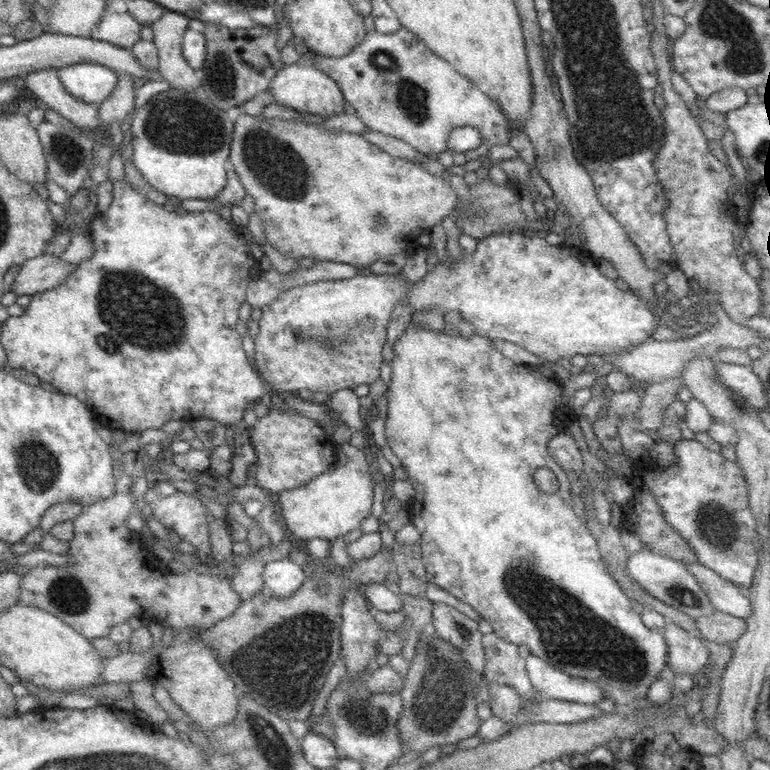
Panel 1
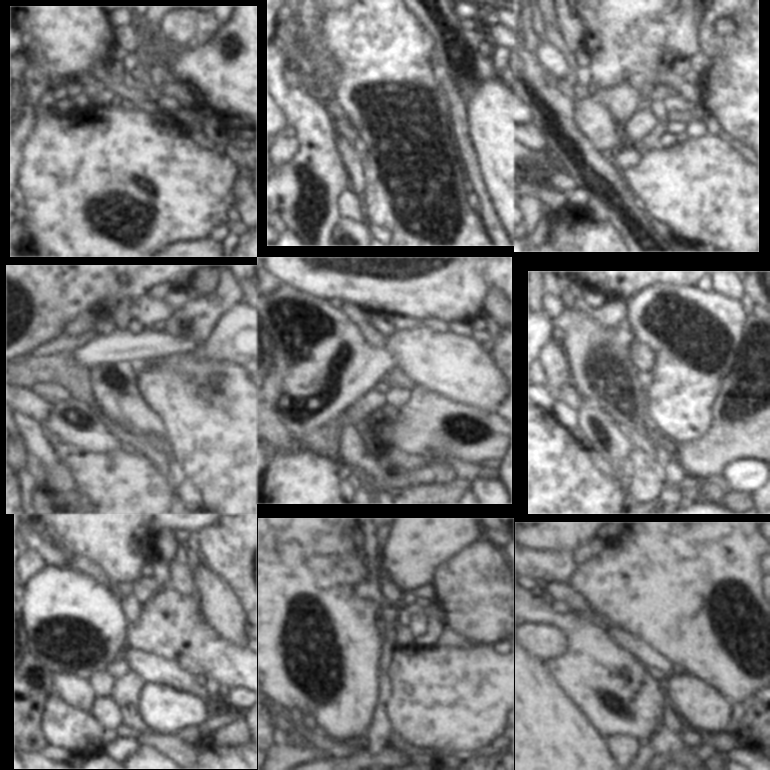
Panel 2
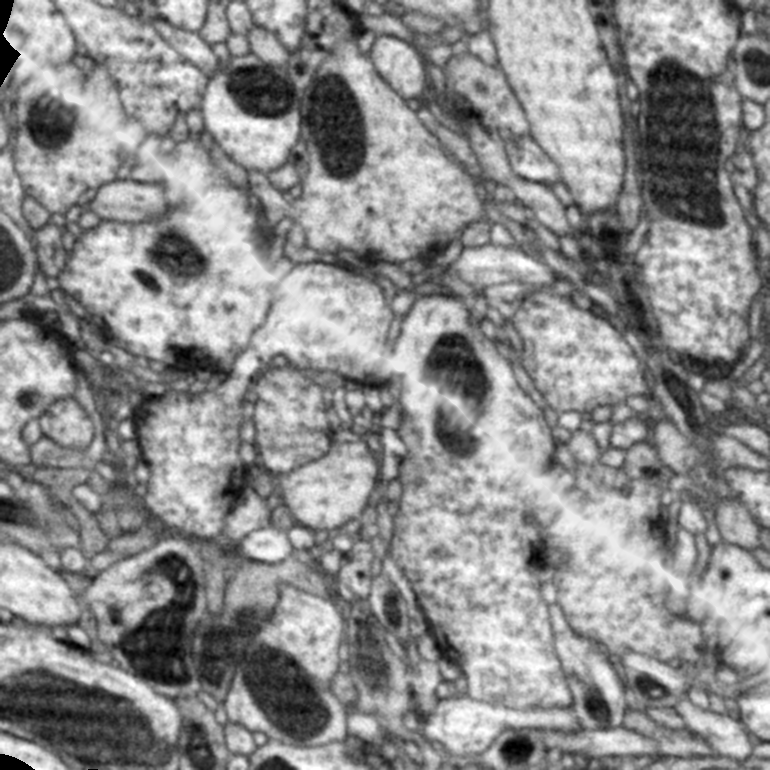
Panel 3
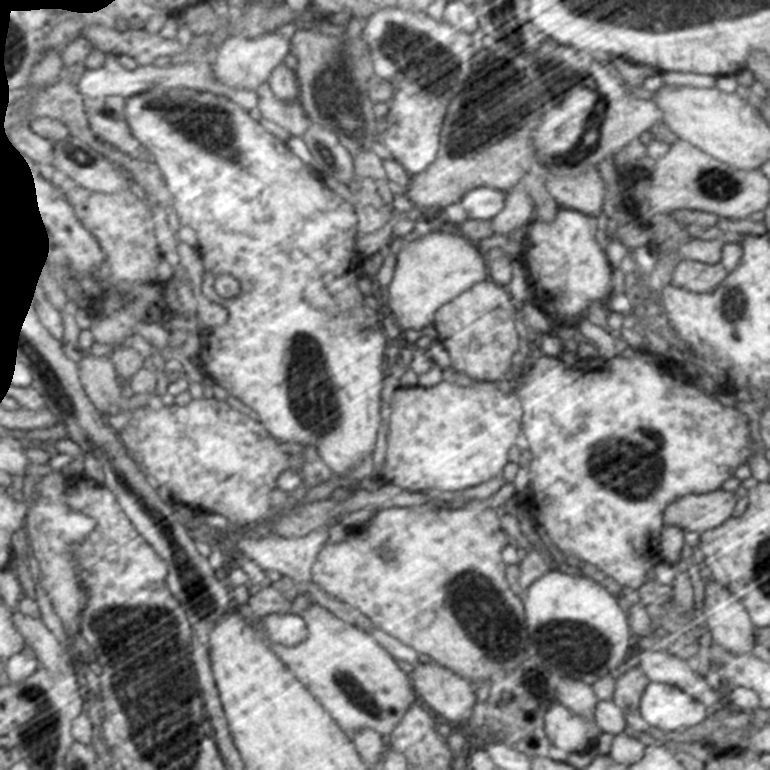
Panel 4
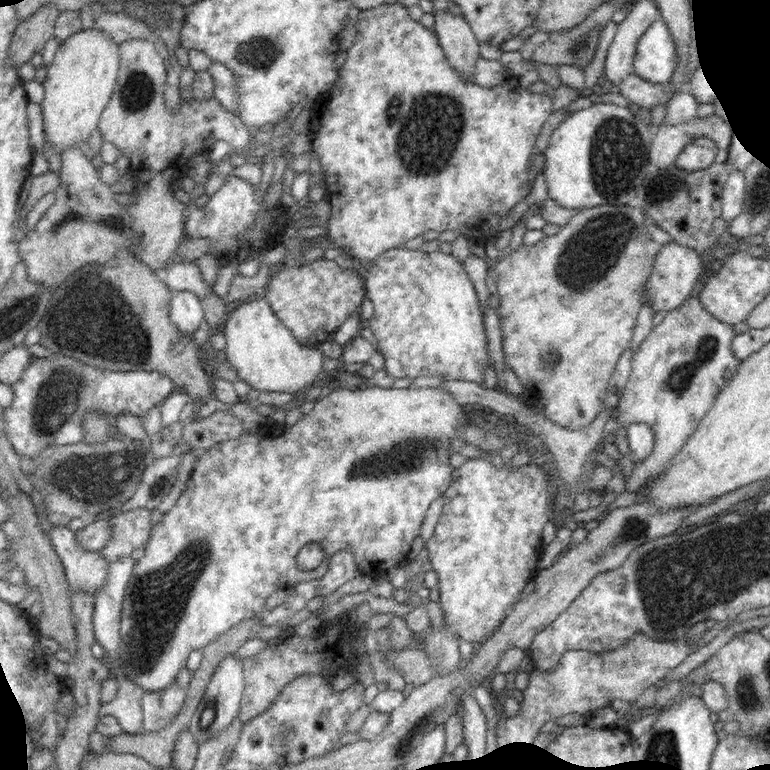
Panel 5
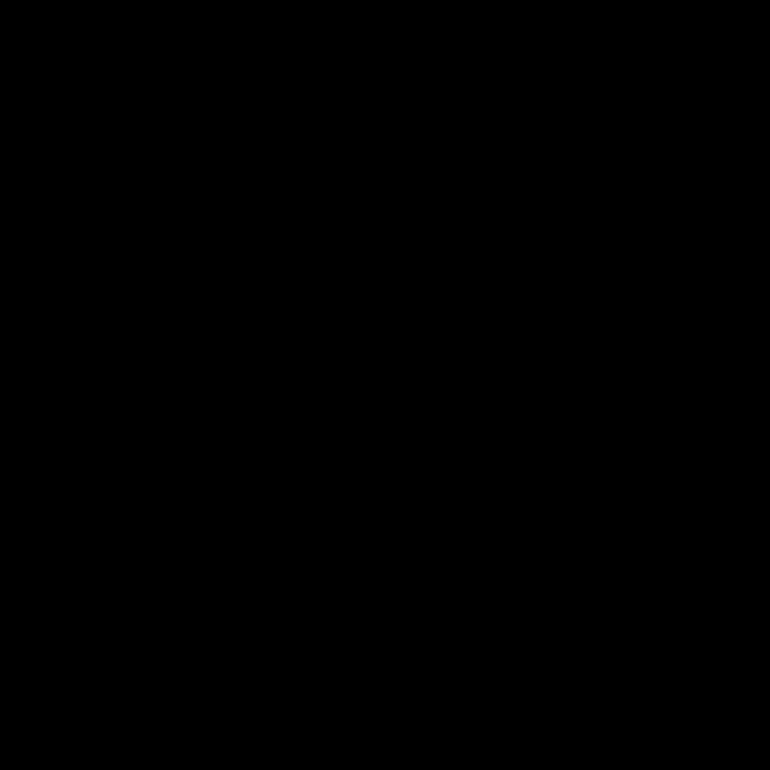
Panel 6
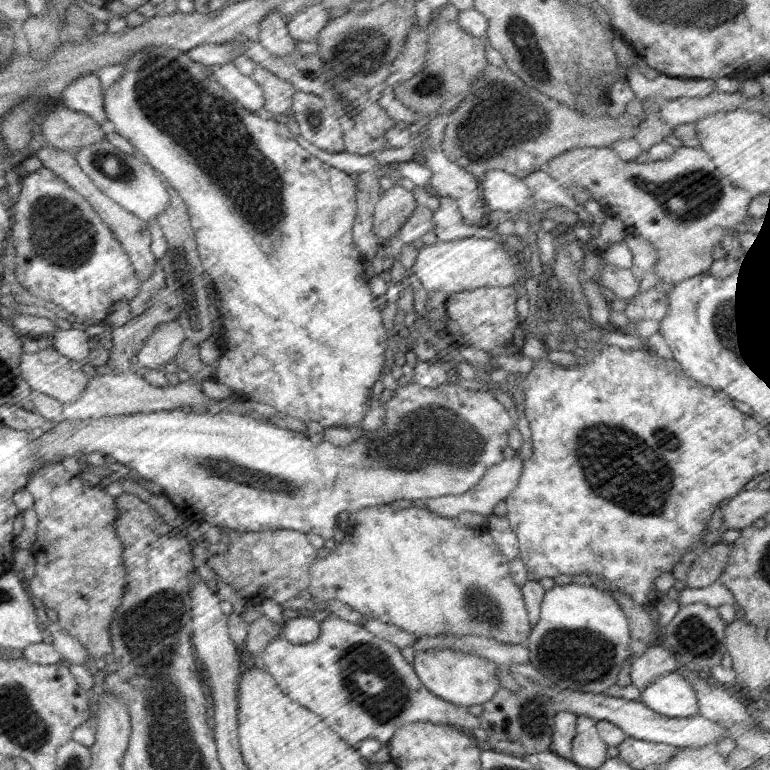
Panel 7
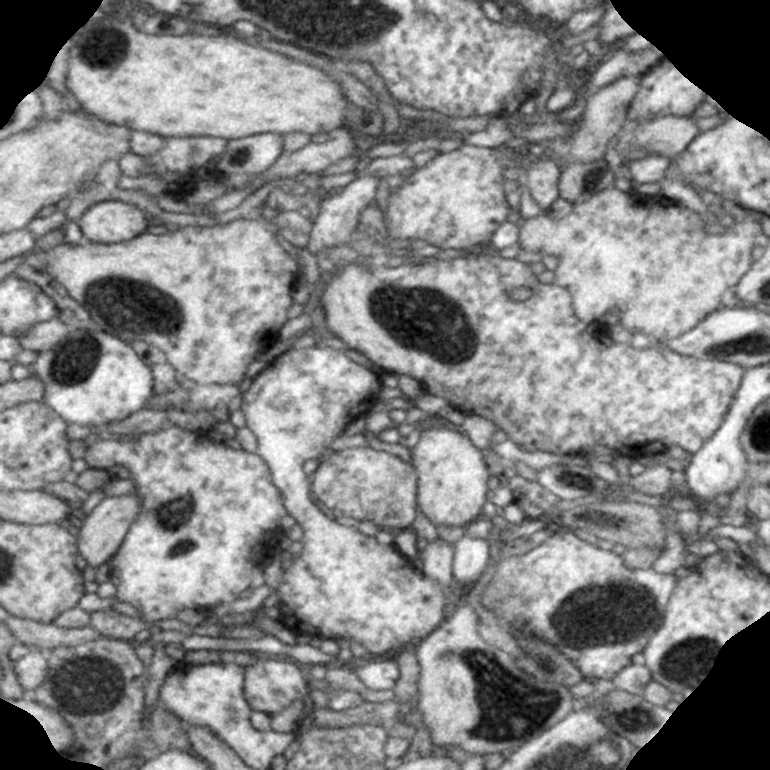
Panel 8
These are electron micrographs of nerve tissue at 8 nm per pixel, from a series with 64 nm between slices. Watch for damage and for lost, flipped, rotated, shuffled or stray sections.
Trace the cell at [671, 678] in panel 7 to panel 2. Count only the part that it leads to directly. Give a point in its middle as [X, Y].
[165, 710]

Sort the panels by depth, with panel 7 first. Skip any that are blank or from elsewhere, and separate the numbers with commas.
7, 1, 5, 4, 2, 3, 8

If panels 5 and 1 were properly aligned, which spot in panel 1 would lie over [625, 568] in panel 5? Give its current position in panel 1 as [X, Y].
[595, 168]

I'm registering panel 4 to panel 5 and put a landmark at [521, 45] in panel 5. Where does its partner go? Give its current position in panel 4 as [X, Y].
[699, 573]

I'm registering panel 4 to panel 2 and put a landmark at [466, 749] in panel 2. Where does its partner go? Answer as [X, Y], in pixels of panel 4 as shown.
[466, 488]

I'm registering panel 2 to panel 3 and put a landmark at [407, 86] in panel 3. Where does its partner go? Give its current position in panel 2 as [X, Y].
[683, 687]

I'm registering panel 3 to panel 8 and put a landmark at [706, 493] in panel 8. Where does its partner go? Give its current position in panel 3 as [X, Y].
[439, 724]

